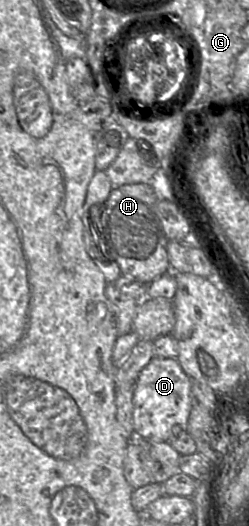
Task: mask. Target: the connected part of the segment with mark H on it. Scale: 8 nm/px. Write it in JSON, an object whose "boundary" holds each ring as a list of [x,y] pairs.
{"boundary":[[[129,183],[114,186],[104,203],[90,208],[92,222],[98,225],[100,221],[100,235],[107,255],[117,262],[122,275],[143,283],[172,272],[167,254],[168,240],[155,213],[158,199],[149,183]]]}

